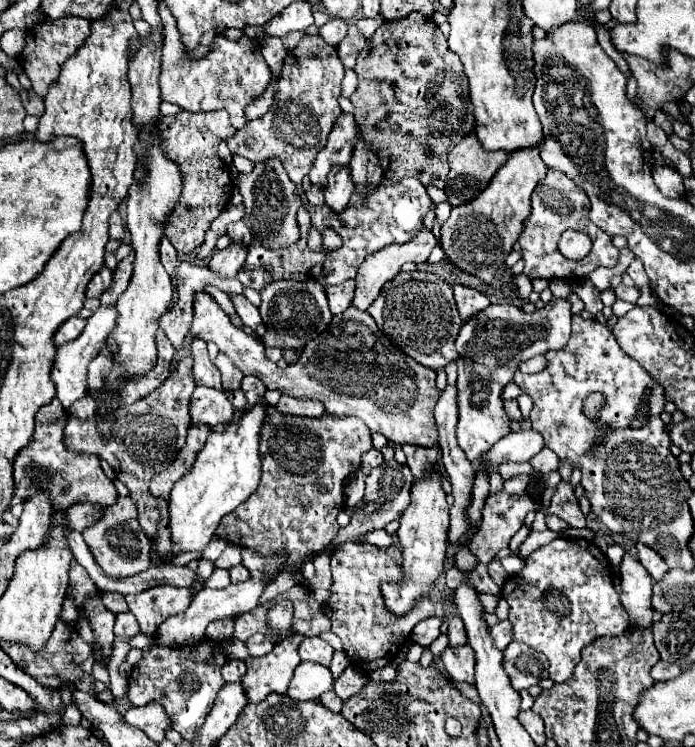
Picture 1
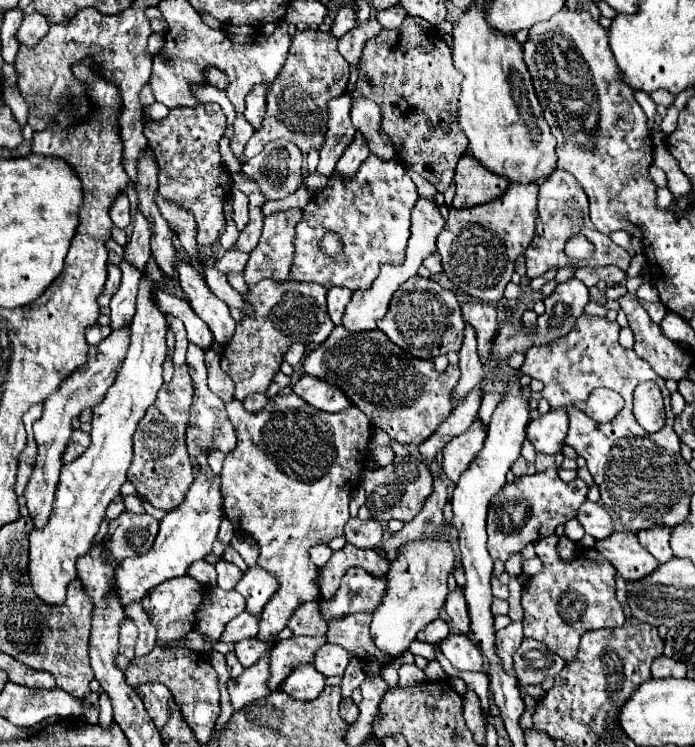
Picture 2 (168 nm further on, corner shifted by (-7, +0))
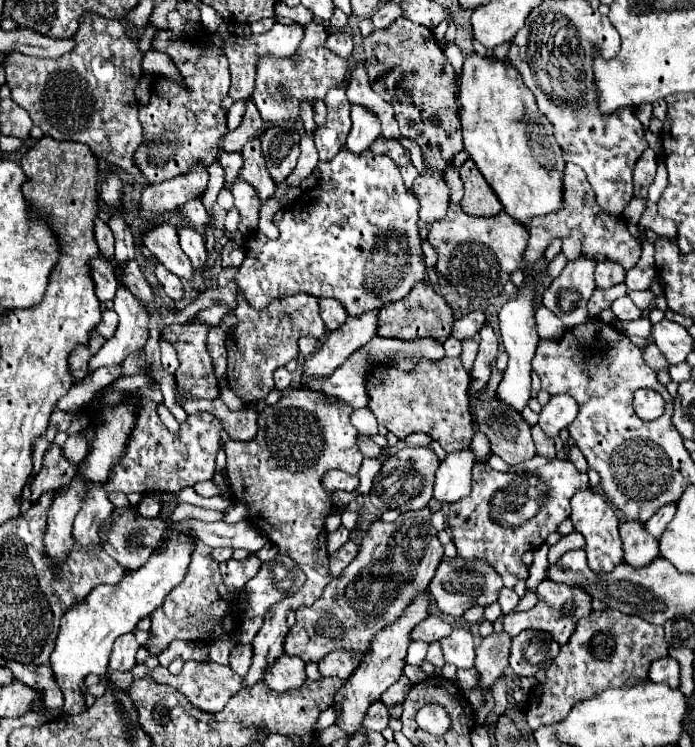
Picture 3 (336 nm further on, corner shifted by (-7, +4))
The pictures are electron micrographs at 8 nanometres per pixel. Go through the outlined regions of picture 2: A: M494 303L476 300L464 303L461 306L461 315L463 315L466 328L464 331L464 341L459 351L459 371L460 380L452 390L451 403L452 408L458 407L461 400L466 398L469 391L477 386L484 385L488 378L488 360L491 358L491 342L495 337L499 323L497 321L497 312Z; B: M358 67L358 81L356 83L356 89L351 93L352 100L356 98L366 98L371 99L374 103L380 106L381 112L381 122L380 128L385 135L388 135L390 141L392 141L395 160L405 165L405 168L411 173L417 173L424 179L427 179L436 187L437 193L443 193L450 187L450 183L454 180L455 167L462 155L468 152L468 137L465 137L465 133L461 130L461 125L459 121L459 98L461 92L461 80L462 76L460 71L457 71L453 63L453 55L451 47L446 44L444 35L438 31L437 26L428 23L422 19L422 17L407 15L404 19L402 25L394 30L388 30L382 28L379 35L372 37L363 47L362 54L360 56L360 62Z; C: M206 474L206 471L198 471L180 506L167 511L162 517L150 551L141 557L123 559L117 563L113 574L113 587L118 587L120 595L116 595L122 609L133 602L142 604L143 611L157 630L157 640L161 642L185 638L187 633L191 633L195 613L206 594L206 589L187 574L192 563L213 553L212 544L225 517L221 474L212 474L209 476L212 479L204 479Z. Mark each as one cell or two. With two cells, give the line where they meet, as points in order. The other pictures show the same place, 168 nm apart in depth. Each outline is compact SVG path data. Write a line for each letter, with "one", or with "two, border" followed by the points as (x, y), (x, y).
A: two, border (466, 324), (468, 323), (473, 328), (477, 354), (479, 359), (487, 365)
B: one
C: two, border (186, 574), (160, 582), (138, 601)

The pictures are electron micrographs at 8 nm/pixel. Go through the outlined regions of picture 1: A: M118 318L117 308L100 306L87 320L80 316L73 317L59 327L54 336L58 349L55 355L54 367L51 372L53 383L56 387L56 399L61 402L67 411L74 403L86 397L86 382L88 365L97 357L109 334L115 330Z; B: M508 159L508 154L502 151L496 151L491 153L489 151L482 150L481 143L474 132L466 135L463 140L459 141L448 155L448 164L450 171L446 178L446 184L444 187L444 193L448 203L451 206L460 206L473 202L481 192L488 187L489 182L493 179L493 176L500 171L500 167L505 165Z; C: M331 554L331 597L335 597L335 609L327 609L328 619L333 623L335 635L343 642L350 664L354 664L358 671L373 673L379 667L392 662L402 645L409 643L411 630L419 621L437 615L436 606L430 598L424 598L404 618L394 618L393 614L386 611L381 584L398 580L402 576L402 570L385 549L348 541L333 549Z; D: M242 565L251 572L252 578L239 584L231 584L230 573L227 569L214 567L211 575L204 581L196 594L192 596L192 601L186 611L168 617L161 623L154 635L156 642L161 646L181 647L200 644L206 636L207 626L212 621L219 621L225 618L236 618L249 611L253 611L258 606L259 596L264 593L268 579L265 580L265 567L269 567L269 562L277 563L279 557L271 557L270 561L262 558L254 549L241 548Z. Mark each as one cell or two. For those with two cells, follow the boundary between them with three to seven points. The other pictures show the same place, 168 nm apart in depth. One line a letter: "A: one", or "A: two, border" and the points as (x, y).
A: two, border (86, 320), (84, 329), (77, 338), (58, 346)
B: one
C: one
D: two, border (230, 585), (224, 587), (204, 586)

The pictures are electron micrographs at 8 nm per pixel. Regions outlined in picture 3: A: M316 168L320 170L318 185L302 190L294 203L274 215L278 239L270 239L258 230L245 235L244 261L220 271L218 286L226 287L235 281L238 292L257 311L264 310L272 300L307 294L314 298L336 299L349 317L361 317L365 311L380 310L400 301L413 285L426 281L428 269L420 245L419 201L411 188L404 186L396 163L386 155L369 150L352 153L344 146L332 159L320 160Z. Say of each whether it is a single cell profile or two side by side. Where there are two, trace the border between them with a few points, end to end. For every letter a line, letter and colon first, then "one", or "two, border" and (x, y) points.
A: one

